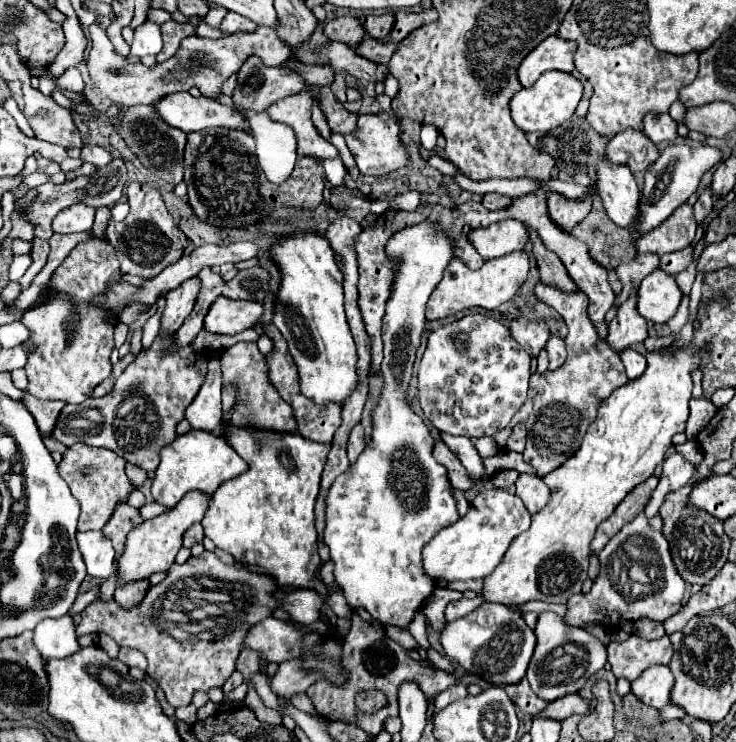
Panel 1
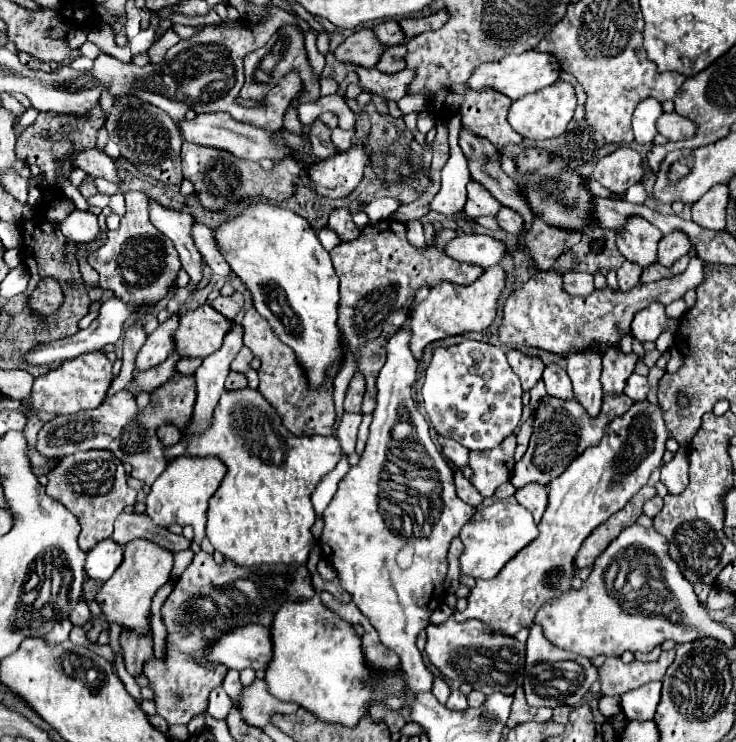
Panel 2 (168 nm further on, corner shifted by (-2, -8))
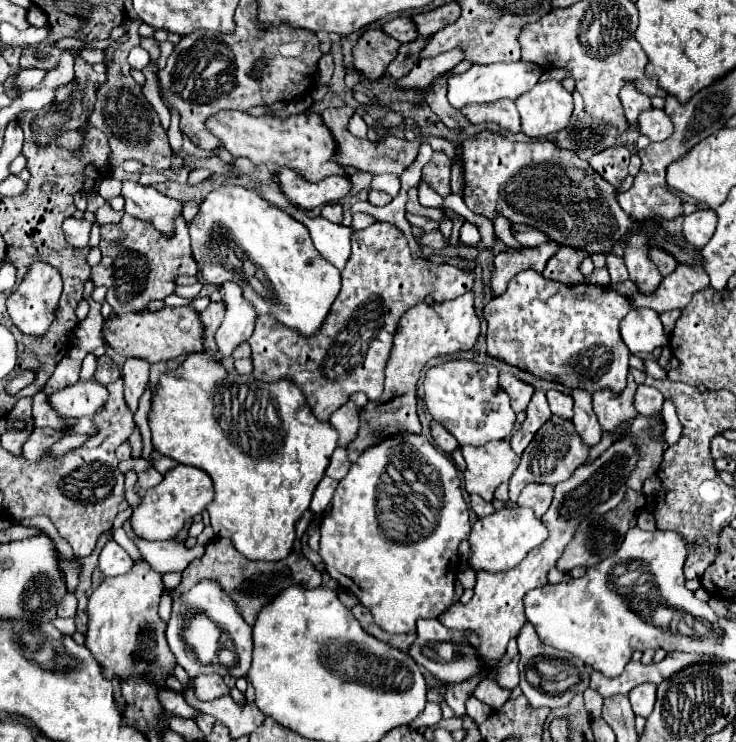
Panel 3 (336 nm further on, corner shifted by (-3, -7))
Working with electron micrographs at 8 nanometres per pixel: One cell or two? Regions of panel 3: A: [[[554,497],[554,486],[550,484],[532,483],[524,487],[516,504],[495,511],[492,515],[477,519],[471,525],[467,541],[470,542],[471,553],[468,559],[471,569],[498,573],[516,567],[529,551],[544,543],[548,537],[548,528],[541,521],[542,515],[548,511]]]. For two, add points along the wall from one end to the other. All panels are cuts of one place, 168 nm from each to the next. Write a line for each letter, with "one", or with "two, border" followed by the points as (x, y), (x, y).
A: two, border (516, 504), (527, 506), (540, 518)

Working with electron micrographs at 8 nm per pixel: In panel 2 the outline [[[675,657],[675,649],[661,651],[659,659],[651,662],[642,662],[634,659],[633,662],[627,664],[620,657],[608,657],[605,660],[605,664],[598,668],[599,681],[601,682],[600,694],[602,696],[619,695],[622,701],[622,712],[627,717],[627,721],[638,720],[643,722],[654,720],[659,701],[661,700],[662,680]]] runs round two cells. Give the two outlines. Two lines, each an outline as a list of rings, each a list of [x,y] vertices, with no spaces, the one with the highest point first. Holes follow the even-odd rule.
[[[676,650],[661,651],[658,660],[642,662],[634,659],[629,664],[620,657],[611,656],[605,664],[598,668],[602,696],[626,694],[653,681],[662,681],[672,660],[675,660]]]
[[[653,681],[621,695],[622,712],[629,720],[654,720],[661,700],[662,681]]]

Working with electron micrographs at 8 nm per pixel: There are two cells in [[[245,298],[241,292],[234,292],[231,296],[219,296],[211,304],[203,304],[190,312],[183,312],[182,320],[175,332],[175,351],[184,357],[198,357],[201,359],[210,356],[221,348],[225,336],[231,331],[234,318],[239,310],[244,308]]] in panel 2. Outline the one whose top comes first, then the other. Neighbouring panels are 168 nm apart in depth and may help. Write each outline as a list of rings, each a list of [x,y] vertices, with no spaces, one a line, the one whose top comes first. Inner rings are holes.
[[[234,292],[231,296],[220,295],[210,304],[215,310],[222,312],[223,316],[230,318],[230,320],[234,320],[239,310],[244,308],[243,305],[245,305],[245,298],[243,298],[241,292]]]
[[[206,303],[181,315],[175,332],[175,351],[182,357],[204,359],[216,352],[234,322]]]

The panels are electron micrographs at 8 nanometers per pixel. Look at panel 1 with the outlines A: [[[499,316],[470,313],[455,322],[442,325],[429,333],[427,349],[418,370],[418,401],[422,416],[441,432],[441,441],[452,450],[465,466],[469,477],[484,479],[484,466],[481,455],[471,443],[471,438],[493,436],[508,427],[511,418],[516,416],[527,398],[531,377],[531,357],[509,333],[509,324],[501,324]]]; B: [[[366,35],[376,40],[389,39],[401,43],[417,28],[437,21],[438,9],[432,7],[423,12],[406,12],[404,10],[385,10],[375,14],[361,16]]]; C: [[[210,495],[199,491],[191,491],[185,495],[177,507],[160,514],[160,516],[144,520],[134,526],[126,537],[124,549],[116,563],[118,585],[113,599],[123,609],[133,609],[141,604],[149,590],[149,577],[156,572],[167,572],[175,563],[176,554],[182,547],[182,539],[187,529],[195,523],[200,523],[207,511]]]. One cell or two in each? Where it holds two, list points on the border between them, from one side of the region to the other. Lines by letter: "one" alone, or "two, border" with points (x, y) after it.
A: two, border (441, 433), (465, 435), (470, 439)
B: two, border (394, 12), (395, 20), (388, 33), (388, 38)
C: two, border (148, 579), (139, 579), (119, 584)

